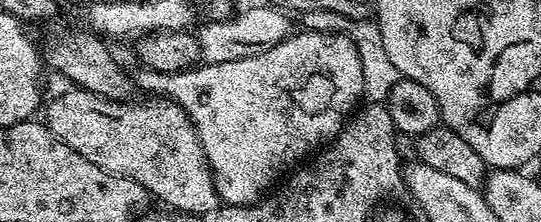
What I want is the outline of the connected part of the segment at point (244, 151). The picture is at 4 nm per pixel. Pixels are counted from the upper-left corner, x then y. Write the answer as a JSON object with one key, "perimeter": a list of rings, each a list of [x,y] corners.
{"perimeter":[[[296,32],[251,58],[201,64],[184,72],[141,70],[137,76],[138,86],[145,91],[142,93],[162,94],[173,99],[196,125],[205,156],[215,173],[220,199],[225,204],[251,204],[262,199],[278,183],[280,172],[288,173],[314,151],[313,144],[324,145],[332,141],[358,107],[357,99],[362,99],[365,91],[363,62],[348,35]]]}

